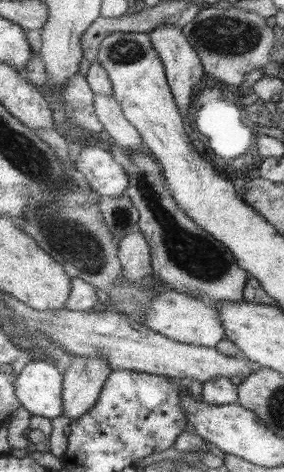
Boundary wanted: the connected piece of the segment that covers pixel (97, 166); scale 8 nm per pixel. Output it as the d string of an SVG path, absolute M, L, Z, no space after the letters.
M94 145L76 149L73 167L99 197L125 195L127 174L107 151Z

